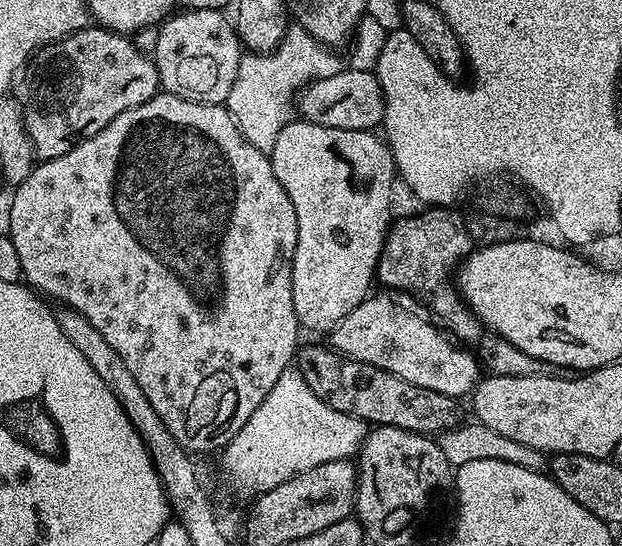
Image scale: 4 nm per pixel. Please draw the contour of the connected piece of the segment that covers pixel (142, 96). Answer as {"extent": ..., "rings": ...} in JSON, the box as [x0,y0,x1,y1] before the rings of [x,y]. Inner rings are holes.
{"extent":[23,26,160,161],"rings":[[[86,26],[75,33],[64,36],[62,40],[54,41],[40,48],[34,54],[29,64],[31,81],[27,84],[27,100],[23,124],[40,161],[61,158],[73,144],[80,144],[82,140],[93,138],[117,114],[125,114],[133,106],[141,106],[149,102],[160,91],[159,71],[155,69],[155,61],[147,56],[134,44],[130,35],[112,32],[102,26]]]}

